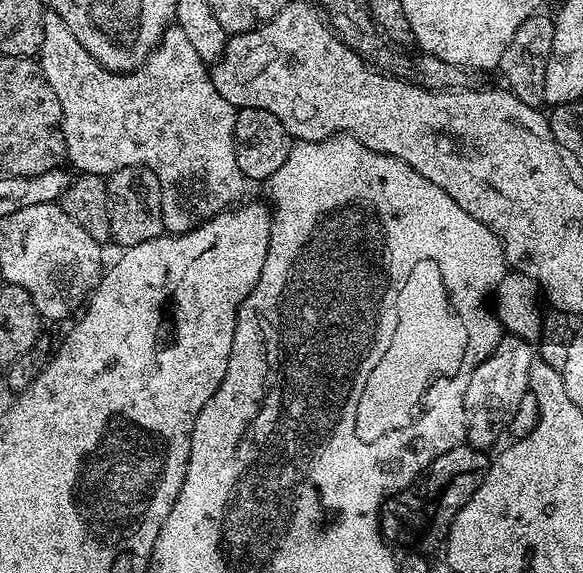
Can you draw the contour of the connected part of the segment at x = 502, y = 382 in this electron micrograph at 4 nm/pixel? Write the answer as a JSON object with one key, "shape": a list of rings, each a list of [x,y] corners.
{"shape":[[[503,334],[495,349],[475,367],[463,399],[463,408],[467,412],[466,443],[472,448],[491,450],[499,435],[503,436],[508,431],[510,419],[529,390],[529,370],[536,359],[536,353],[528,341],[520,336]]]}

